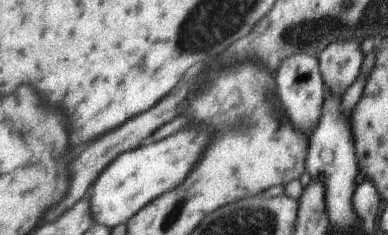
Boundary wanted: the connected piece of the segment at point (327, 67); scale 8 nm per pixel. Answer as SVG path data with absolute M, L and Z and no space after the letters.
M338 40L330 44L320 56L320 72L324 76L324 84L328 84L334 92L344 94L348 86L358 78L364 54L360 44L352 40Z

